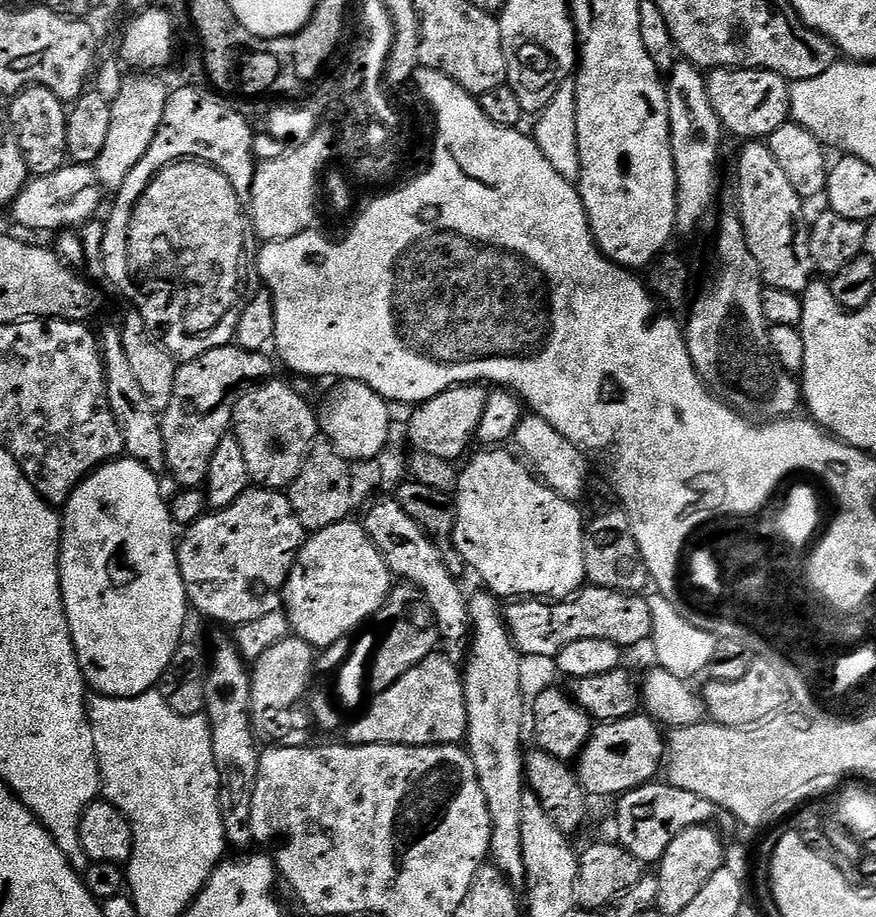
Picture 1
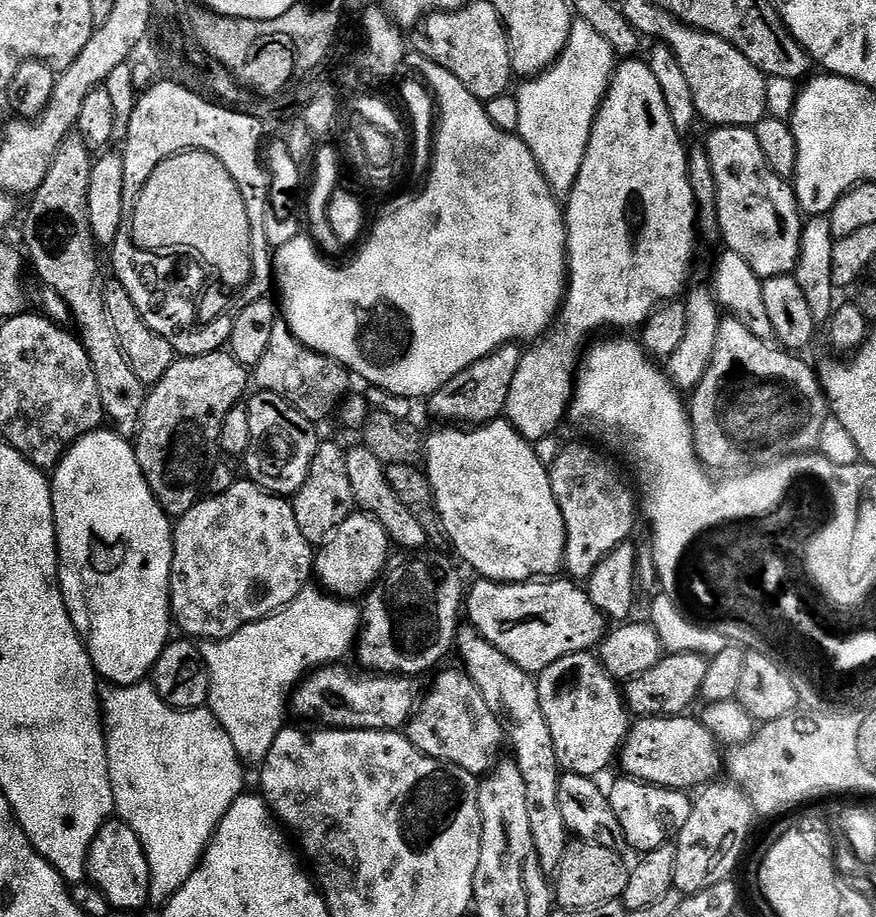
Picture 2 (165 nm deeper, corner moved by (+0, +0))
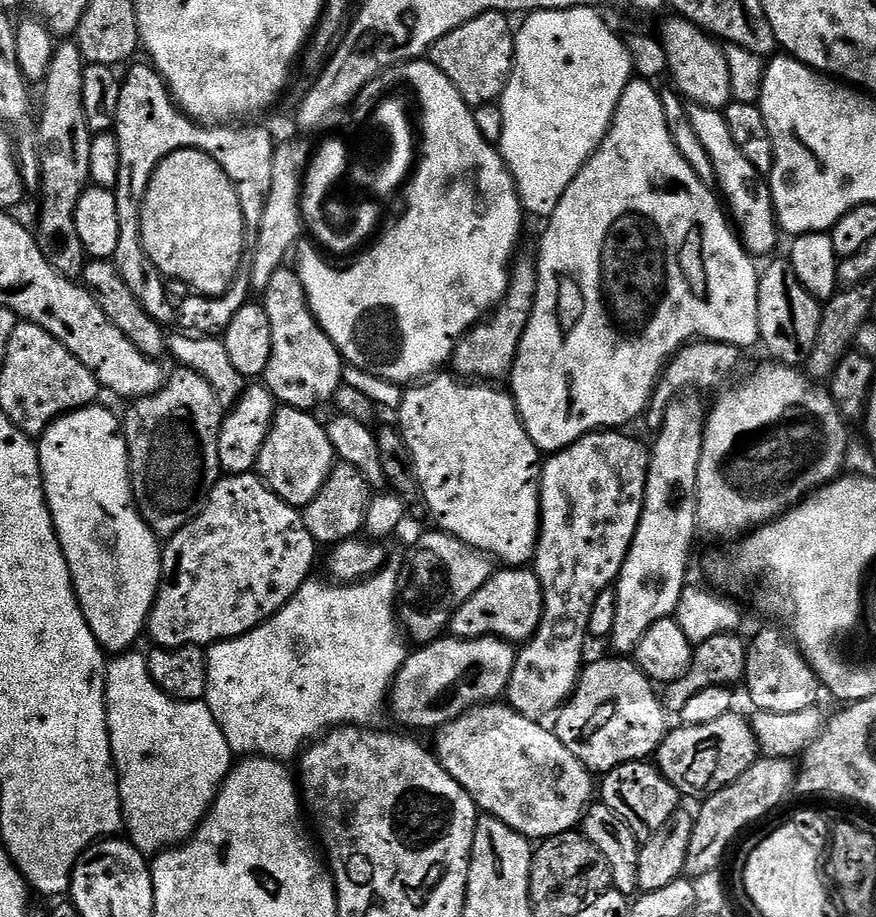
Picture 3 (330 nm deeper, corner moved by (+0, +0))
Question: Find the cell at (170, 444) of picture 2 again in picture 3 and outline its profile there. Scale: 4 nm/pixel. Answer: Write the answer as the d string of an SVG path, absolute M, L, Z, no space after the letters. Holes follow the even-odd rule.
M177 367L164 385L152 396L135 401L122 416L122 435L128 443L128 476L132 479L132 498L140 517L157 538L173 536L182 526L204 509L208 495L220 480L222 469L218 458L218 434L226 412L221 408L210 382L189 368Z

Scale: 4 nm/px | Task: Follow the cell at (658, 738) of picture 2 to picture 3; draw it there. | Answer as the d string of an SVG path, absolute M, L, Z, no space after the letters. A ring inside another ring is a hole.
M727 712L722 714L722 718L714 718L714 722L706 722L702 726L684 724L680 728L673 727L660 743L654 753L654 763L680 791L681 797L703 797L722 790L746 774L746 770L750 770L752 763L758 759L760 748L756 745L749 717L739 716L738 712Z

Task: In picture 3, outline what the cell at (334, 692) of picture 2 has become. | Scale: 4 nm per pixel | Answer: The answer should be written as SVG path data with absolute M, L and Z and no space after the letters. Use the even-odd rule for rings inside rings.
M483 636L477 640L458 640L455 638L441 638L432 644L426 644L409 651L404 659L404 665L392 683L390 693L390 716L408 728L429 728L435 730L443 724L449 724L469 708L476 708L479 704L491 704L499 701L508 691L510 674L514 674L514 662L517 649L507 640L500 640L497 636Z

